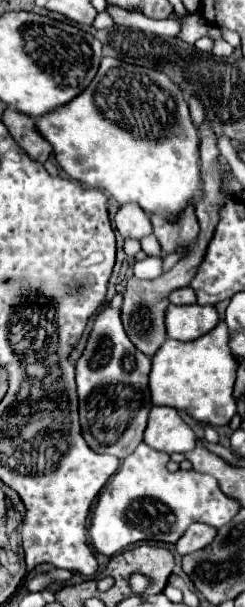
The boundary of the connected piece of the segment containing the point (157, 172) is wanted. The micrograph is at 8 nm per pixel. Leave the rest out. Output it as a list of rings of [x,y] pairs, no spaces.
[[[103,58],[93,82],[71,102],[35,118],[37,132],[53,146],[57,164],[81,184],[107,190],[119,204],[135,202],[147,214],[175,218],[183,206],[193,202],[199,186],[199,132],[191,122],[187,102],[159,70],[141,70],[115,58]]]

